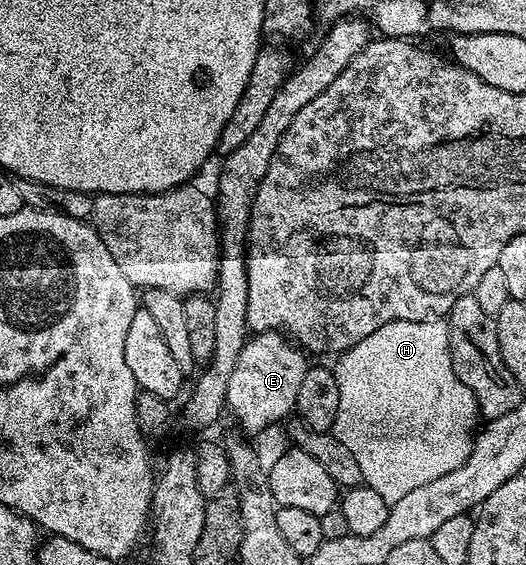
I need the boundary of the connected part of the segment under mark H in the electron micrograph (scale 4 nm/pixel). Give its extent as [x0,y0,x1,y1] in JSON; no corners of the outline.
[333,320,479,505]

